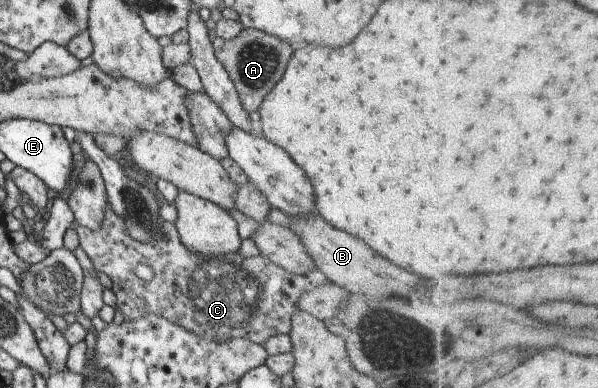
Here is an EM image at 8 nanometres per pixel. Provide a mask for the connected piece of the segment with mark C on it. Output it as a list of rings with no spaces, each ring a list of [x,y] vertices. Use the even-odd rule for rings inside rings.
[[[108,203],[104,208],[103,216],[98,230],[76,227],[75,231],[79,246],[93,265],[94,271],[104,273],[112,281],[110,290],[116,297],[115,308],[121,311],[124,320],[134,320],[134,318],[146,316],[146,314],[156,314],[206,340],[221,342],[232,338],[242,338],[260,344],[264,343],[266,338],[276,334],[288,335],[290,316],[293,315],[294,304],[296,304],[298,296],[301,296],[302,292],[306,292],[306,290],[328,283],[326,276],[317,269],[306,272],[306,274],[296,275],[282,270],[260,255],[242,259],[236,252],[234,256],[210,258],[188,252],[178,240],[175,225],[163,220],[159,226],[162,228],[162,234],[158,234],[150,242],[136,242],[134,238],[130,240],[128,232],[124,230],[126,228],[124,222],[118,220],[118,216],[114,216]],[[140,266],[150,270],[148,280],[138,276],[136,270]]]

